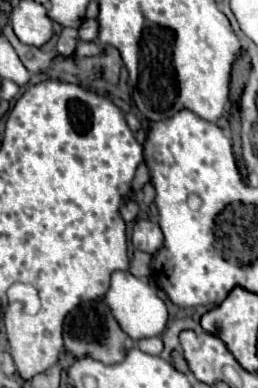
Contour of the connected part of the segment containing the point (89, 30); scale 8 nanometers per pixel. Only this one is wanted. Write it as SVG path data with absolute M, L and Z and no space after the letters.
M86 18L80 26L80 40L96 40L98 36L98 22Z

